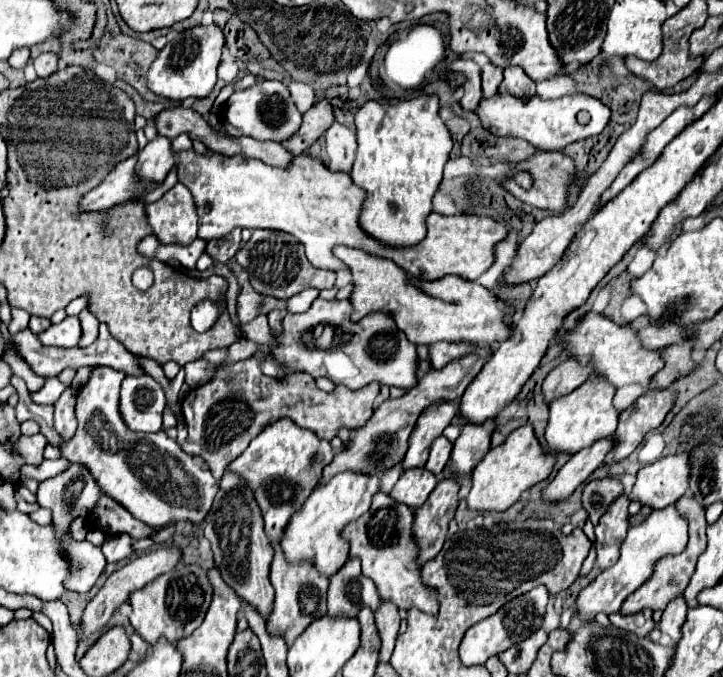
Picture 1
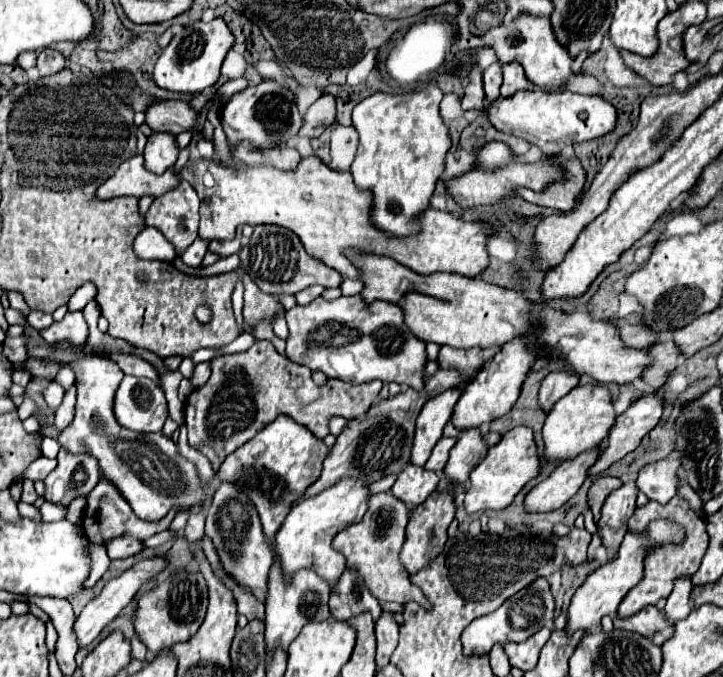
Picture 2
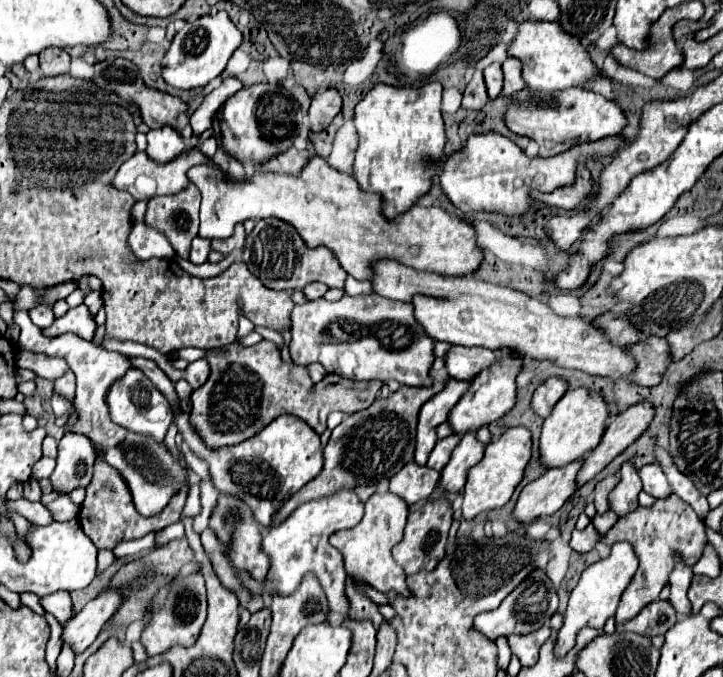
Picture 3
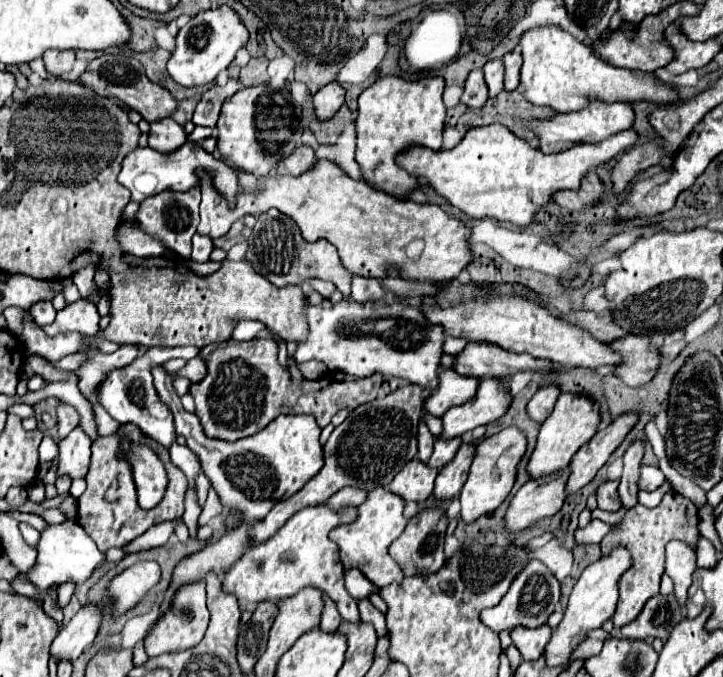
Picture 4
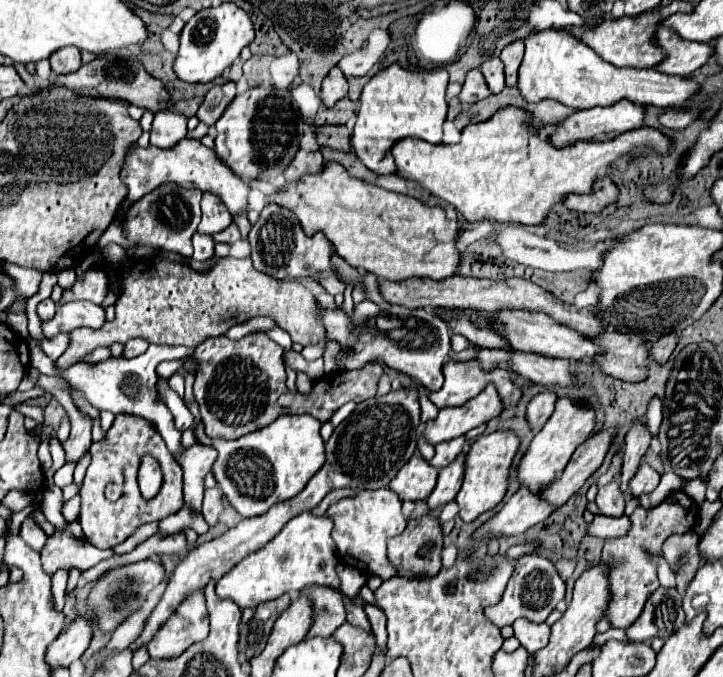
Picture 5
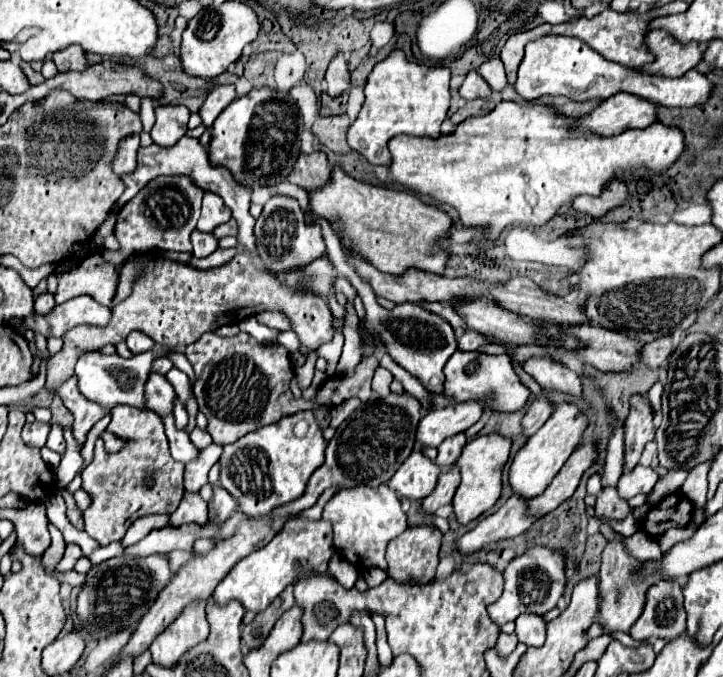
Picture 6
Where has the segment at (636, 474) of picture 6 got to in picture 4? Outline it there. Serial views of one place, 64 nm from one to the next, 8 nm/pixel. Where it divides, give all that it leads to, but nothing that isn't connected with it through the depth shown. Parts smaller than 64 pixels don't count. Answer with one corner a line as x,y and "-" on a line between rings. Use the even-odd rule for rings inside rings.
642,466
640,470
640,490
648,490
648,492
654,492
658,490
662,484
664,484
664,474
660,472
660,468
656,466

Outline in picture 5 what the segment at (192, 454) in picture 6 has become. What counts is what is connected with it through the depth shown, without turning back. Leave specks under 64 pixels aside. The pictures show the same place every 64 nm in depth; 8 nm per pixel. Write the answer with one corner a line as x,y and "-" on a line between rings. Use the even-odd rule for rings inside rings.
150,344
144,354
136,356
132,360
108,358
108,360
98,362
98,364
84,364
82,362
82,364
70,366
66,372
60,372
60,374
56,372
56,368
52,364
30,364
30,366
36,368
40,374
64,378
68,384
82,390
84,396
88,398
88,402
92,406
96,406
98,410
108,410
112,414
132,414
132,416
140,416
140,418
148,420
148,424
152,424
152,428
156,428
160,432
168,450
176,456
182,450
182,444
180,444
182,434
176,430
172,414
166,408
166,404
162,400
158,400
158,396
156,396
156,390
154,390
154,386
156,386
156,366
162,360
188,358
188,356
192,356
192,352
194,352
194,348
186,348
186,346
156,346
156,344

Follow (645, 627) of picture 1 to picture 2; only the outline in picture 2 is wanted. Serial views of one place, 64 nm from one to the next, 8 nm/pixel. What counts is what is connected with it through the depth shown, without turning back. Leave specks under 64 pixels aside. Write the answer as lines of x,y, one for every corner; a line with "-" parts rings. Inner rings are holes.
656,606
642,608
640,612
636,612
630,618
618,618
618,616
614,616
612,620
614,620
614,628
636,632
640,636
652,636
654,632
660,632
660,630
668,628
664,612
658,612

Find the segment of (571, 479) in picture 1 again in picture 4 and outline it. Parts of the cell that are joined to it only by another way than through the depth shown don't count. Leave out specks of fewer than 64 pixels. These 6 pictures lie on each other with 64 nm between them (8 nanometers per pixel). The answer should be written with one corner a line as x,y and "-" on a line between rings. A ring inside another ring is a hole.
562,468
544,478
528,480
512,498
508,512
504,516
506,528
510,532
524,530
542,518
554,516
566,500
566,480
570,468

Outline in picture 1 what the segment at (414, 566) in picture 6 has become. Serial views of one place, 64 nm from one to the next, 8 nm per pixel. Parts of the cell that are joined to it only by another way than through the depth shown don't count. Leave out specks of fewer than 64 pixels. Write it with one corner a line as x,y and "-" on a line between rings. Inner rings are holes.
454,478
440,480
432,496
414,512
414,536
420,544
420,564
432,560
444,544
448,524
458,508
458,482

